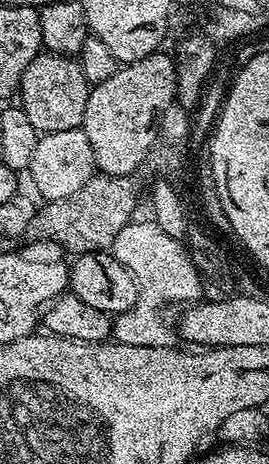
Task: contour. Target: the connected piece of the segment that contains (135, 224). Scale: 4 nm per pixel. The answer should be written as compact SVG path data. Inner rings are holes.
M132 221L119 231L113 240L111 252L117 261L131 271L137 285L136 303L127 311L116 314L112 320L112 338L125 346L171 347L175 341L175 321L169 318L169 305L193 303L204 294L203 278L190 250L184 242L172 239L152 221Z

